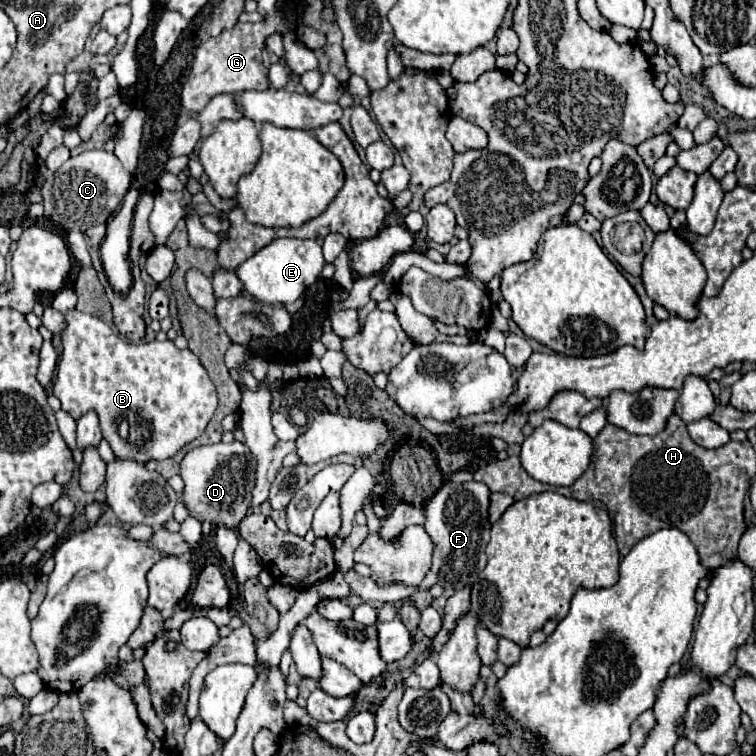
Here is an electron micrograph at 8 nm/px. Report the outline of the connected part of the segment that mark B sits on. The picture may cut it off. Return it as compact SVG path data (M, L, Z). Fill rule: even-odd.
M78 310L66 312L66 320L68 326L60 334L64 352L58 362L54 396L60 398L62 410L66 410L74 420L94 408L102 424L102 434L114 450L116 458L132 458L142 464L146 464L148 460L166 460L176 456L186 444L202 436L206 424L216 412L218 398L204 366L188 348L180 350L174 346L172 340L128 344L120 340L100 318L82 314ZM122 422L128 424L128 438L122 438Z

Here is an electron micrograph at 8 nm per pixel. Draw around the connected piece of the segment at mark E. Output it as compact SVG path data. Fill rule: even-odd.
M276 238L244 264L240 264L236 274L242 280L244 290L256 300L266 304L292 304L308 286L316 282L322 268L324 258L320 242L300 238Z

